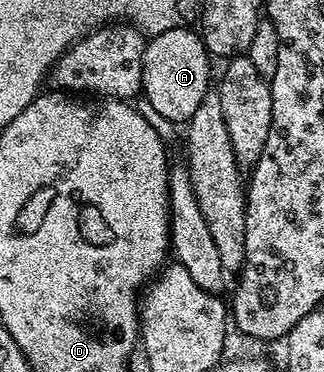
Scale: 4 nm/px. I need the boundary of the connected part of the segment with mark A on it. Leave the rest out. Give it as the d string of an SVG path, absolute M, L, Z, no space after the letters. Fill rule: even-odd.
M185 25L167 29L167 33L152 36L145 44L141 90L143 99L161 119L184 124L199 109L199 101L210 94L209 62L211 56L205 41L196 30L188 31Z

